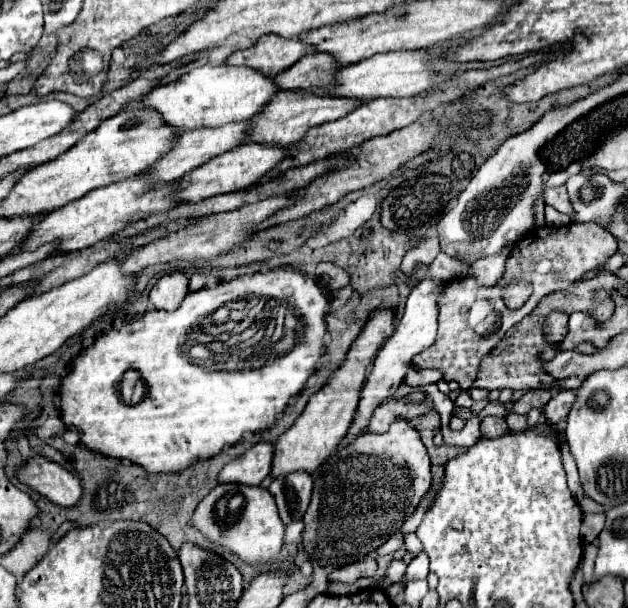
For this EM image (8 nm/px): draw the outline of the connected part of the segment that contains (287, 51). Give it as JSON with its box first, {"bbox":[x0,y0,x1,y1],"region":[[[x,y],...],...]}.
{"bbox":[226,34,316,74],"region":[[[276,34],[262,36],[256,46],[248,50],[234,52],[226,58],[228,64],[250,64],[254,68],[262,68],[264,72],[278,74],[288,70],[292,64],[296,64],[302,56],[312,54],[316,48],[302,42],[302,40],[288,40]]]}

